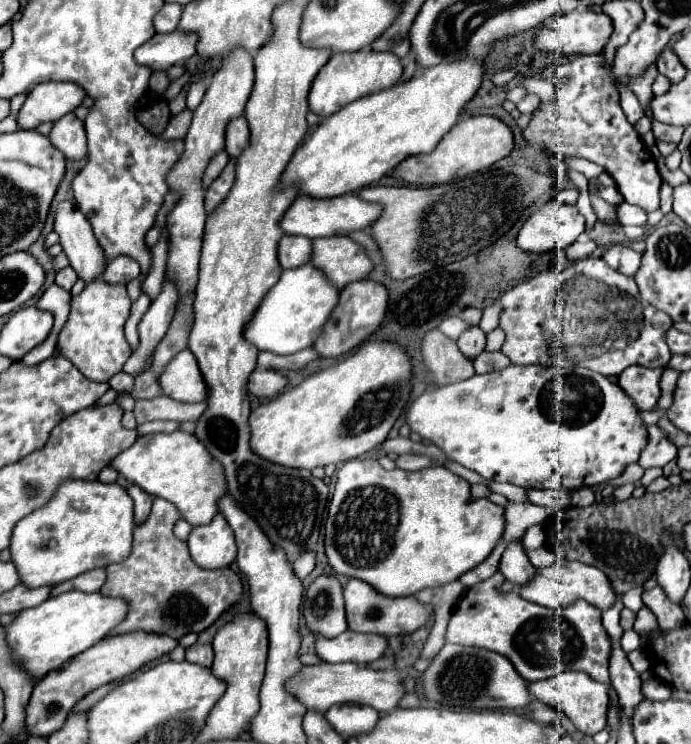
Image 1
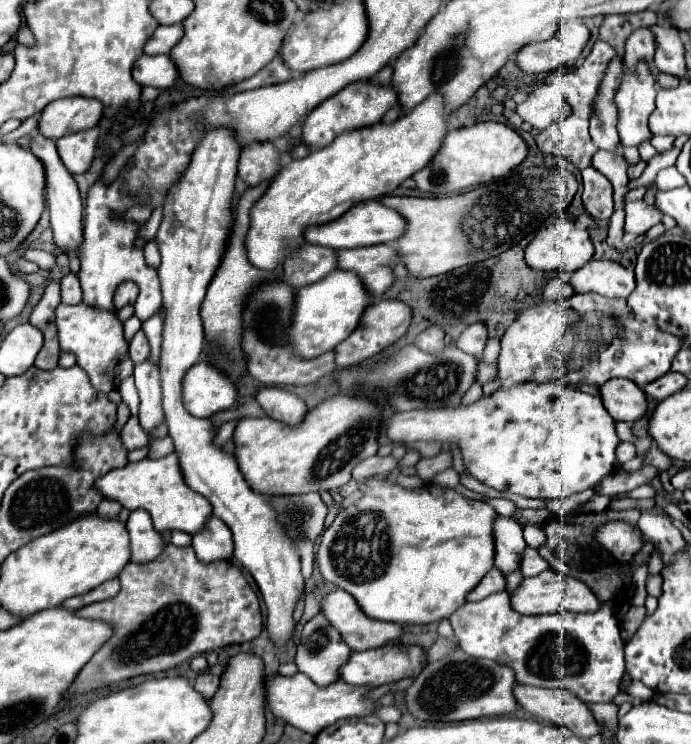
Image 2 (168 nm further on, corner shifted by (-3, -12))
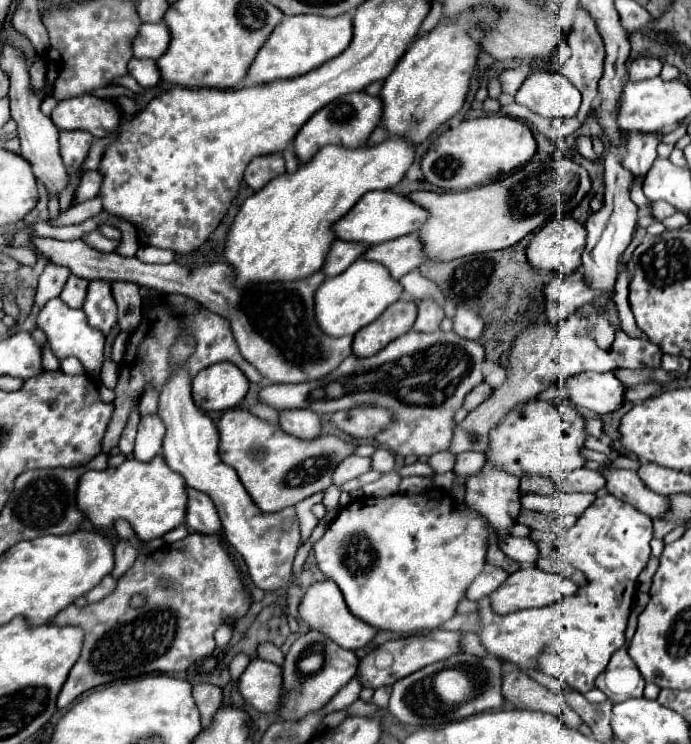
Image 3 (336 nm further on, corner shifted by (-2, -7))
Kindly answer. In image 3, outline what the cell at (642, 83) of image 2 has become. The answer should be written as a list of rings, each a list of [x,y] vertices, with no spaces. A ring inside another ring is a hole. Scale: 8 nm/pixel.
[[[628,131],[626,133],[628,155],[624,157],[624,167],[632,171],[632,175],[646,175],[656,159],[658,137],[654,133],[644,131]]]

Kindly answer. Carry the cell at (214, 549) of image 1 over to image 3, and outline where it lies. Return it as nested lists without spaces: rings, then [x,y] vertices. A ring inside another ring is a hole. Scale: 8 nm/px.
[[[188,489],[188,515],[186,525],[202,535],[220,535],[222,523],[218,519],[212,499],[196,489]]]

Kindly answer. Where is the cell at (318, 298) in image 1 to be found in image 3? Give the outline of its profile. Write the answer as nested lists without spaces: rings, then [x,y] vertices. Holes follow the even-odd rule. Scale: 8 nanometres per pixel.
[[[356,259],[344,273],[326,279],[314,293],[314,315],[318,327],[322,327],[326,335],[334,337],[354,335],[358,329],[372,323],[388,305],[398,301],[402,291],[402,285],[390,277],[386,267],[380,267],[374,261]]]

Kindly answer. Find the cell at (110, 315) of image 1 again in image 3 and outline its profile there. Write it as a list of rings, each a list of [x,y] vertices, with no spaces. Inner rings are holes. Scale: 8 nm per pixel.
[[[50,299],[40,311],[36,327],[40,327],[46,333],[48,343],[58,359],[76,357],[84,365],[86,373],[98,381],[100,371],[102,371],[102,361],[104,361],[104,341],[106,339],[102,331],[96,331],[94,327],[88,325],[86,313],[82,309],[70,309],[66,303],[62,303],[62,299]]]

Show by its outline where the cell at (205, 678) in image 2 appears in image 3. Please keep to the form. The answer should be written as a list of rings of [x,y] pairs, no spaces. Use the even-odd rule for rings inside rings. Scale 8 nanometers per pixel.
[[[212,683],[194,685],[194,699],[196,699],[196,705],[200,709],[202,727],[208,727],[212,723],[216,709],[222,705],[222,697],[224,697],[224,693],[218,685],[212,685]]]

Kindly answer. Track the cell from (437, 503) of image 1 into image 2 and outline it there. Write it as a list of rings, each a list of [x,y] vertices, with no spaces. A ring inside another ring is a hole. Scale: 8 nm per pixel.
[[[379,478],[379,480],[367,480],[361,486],[361,490],[363,490],[363,498],[359,502],[355,502],[353,506],[345,508],[321,536],[321,546],[317,550],[317,566],[319,566],[319,572],[323,574],[323,578],[327,582],[335,584],[337,588],[349,592],[355,598],[355,602],[359,604],[359,608],[375,620],[397,622],[397,624],[429,624],[429,622],[441,622],[441,620],[449,618],[459,606],[465,604],[465,596],[493,568],[493,552],[495,552],[493,520],[495,520],[497,512],[485,502],[465,498],[465,496],[457,494],[453,488],[443,488],[443,486],[435,486],[435,484],[427,484],[419,490],[407,490],[399,484],[389,484],[387,480]]]

